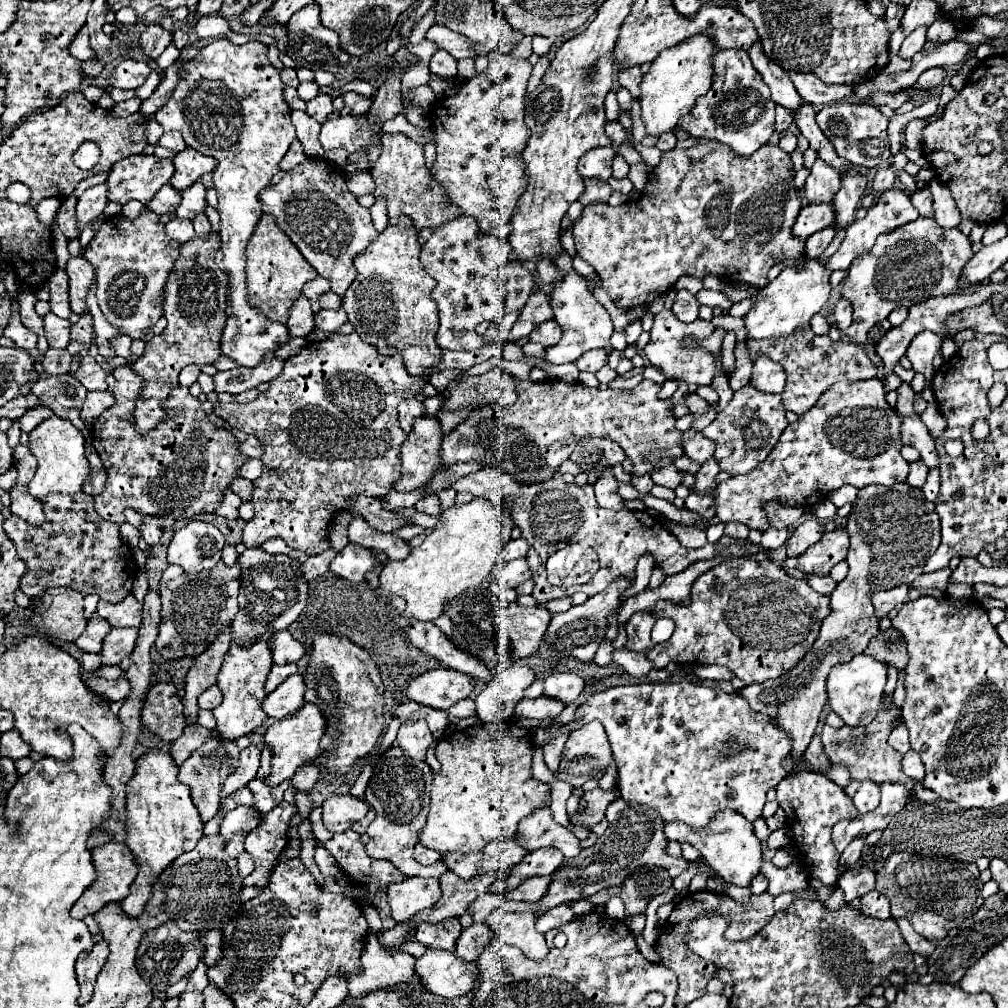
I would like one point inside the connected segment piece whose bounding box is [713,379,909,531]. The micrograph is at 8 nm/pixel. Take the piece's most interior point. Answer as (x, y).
(851, 437)

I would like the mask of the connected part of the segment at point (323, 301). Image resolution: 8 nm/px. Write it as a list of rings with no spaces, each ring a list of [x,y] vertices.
[[[327,291],[319,297],[319,305],[323,309],[337,309],[341,305],[341,297],[337,297],[333,291]]]

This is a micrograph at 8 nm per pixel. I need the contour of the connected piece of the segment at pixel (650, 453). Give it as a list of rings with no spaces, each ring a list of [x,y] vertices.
[[[519,381],[519,397],[511,407],[487,405],[473,409],[441,445],[445,467],[481,459],[523,483],[553,479],[559,465],[571,455],[583,437],[607,437],[617,441],[633,463],[633,475],[651,475],[683,457],[681,431],[675,427],[671,403],[657,397],[661,385],[641,381],[633,389],[591,389],[583,383]]]

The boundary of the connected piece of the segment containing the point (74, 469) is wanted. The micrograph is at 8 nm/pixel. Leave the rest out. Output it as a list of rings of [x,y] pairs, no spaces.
[[[49,417],[29,433],[29,449],[33,451],[39,467],[29,483],[29,493],[45,499],[49,493],[77,493],[83,481],[89,479],[89,463],[83,449],[83,433],[63,417]]]

